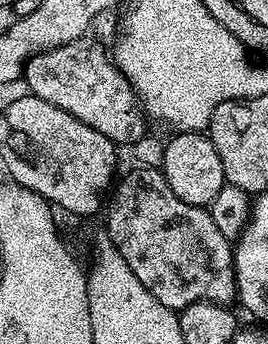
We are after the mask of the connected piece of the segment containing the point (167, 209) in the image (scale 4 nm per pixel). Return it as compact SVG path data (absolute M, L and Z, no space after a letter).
M133 167L133 170L122 180L121 178L118 180L112 192L110 203L111 207L105 213L105 216L107 215L105 231L109 234L113 246L119 251L119 255L123 255L123 259L127 259L127 267L131 267L131 271L135 271L135 275L139 278L139 283L143 283L143 287L147 287L147 291L151 291L151 295L155 295L155 299L159 299L159 303L180 311L196 301L210 301L211 303L227 306L232 306L237 301L237 280L235 279L235 267L233 266L234 242L221 234L219 227L216 226L215 221L211 219L208 210L204 206L183 203L178 195L175 194L175 191L171 190L171 185L167 183L165 174L160 168Z

